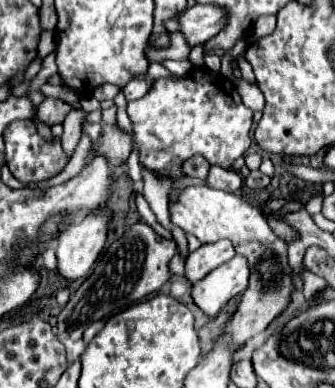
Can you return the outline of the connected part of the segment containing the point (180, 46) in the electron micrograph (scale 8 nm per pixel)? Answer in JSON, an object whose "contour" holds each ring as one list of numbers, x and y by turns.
{"contour":[[171,27,171,45,169,49,157,51,155,55,159,57,159,61,163,59,175,59,175,61,187,61,191,53,191,45,187,45,187,41,183,41,183,33,179,33,179,27]]}

